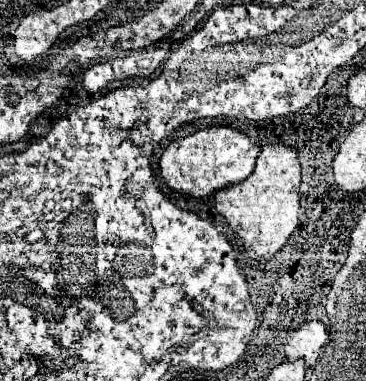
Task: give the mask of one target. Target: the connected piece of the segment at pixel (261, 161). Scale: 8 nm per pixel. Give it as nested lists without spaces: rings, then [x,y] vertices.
[[[283,142],[267,144],[261,146],[257,164],[249,178],[245,178],[241,184],[227,186],[215,194],[215,208],[227,220],[227,224],[241,236],[245,250],[255,254],[269,252],[271,248],[275,248],[275,236],[295,232],[301,210],[299,184],[301,166],[297,150]]]

